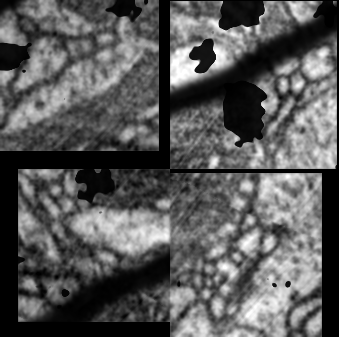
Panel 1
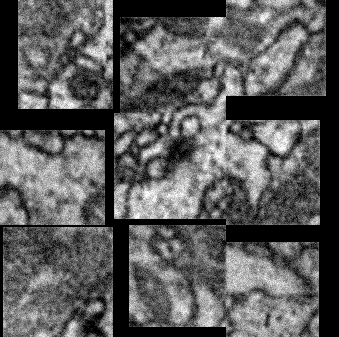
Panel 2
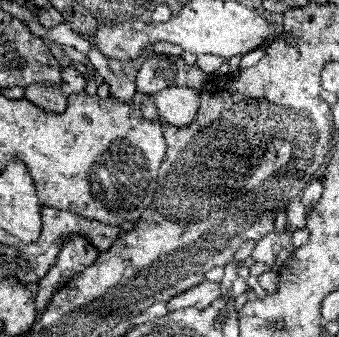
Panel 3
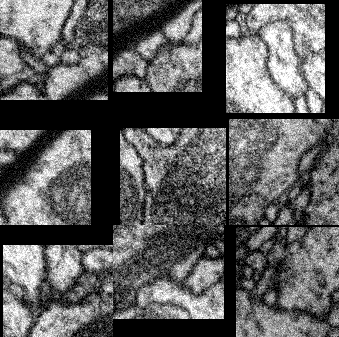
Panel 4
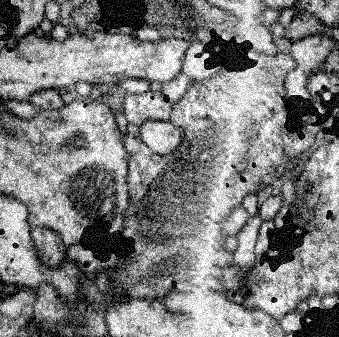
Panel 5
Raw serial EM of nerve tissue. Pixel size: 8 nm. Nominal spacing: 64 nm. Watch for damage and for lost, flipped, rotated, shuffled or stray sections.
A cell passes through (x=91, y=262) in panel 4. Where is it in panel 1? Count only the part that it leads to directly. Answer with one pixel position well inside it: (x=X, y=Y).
(x=77, y=47)

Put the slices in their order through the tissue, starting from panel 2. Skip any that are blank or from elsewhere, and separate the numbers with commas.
2, 3, 1, 4, 5

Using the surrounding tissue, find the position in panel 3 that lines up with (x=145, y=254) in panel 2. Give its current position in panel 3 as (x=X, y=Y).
(x=4, y=25)

